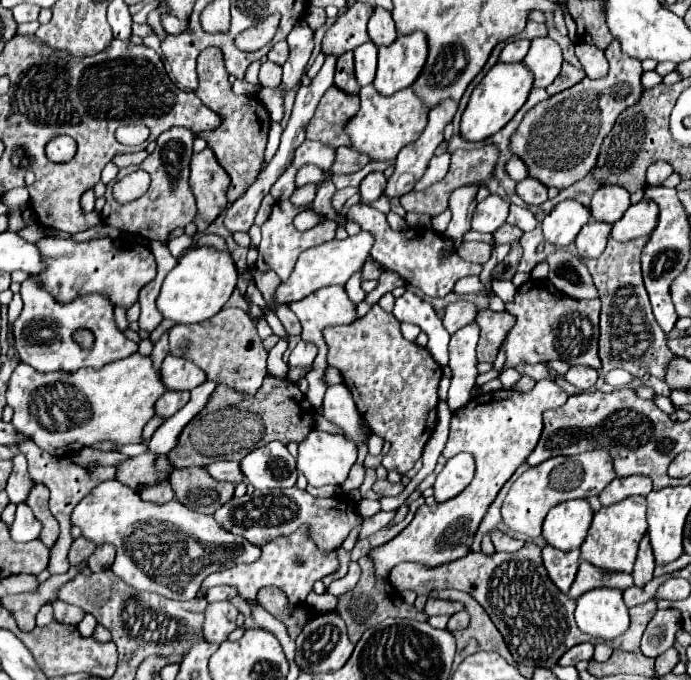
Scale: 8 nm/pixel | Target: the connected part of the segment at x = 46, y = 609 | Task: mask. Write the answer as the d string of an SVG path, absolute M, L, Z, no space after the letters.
M45 603L36 615L36 625L43 627L54 620L52 603Z

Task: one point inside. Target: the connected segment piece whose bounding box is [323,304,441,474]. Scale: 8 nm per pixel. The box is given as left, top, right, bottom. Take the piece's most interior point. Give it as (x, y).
(394, 381)

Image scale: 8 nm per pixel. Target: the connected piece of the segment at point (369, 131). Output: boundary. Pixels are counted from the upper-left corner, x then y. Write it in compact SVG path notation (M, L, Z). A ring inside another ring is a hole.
M369 84L361 88L359 96L361 96L361 108L343 128L345 134L351 138L351 150L367 154L371 160L387 162L395 160L403 146L411 144L421 136L427 124L427 110L425 106L421 106L419 98L413 94L411 88L403 88L393 96L381 96Z

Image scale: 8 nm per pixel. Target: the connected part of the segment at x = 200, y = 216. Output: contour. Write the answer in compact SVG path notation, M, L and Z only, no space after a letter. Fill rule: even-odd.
M211 148L193 154L189 186L197 200L197 216L193 222L199 232L203 232L219 212L227 208L225 192L229 188L229 176L217 162Z

